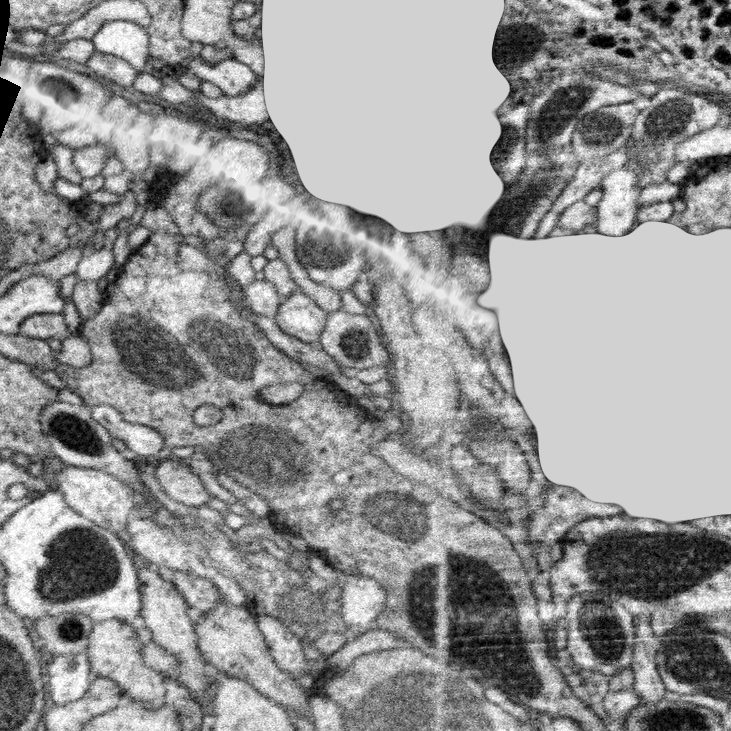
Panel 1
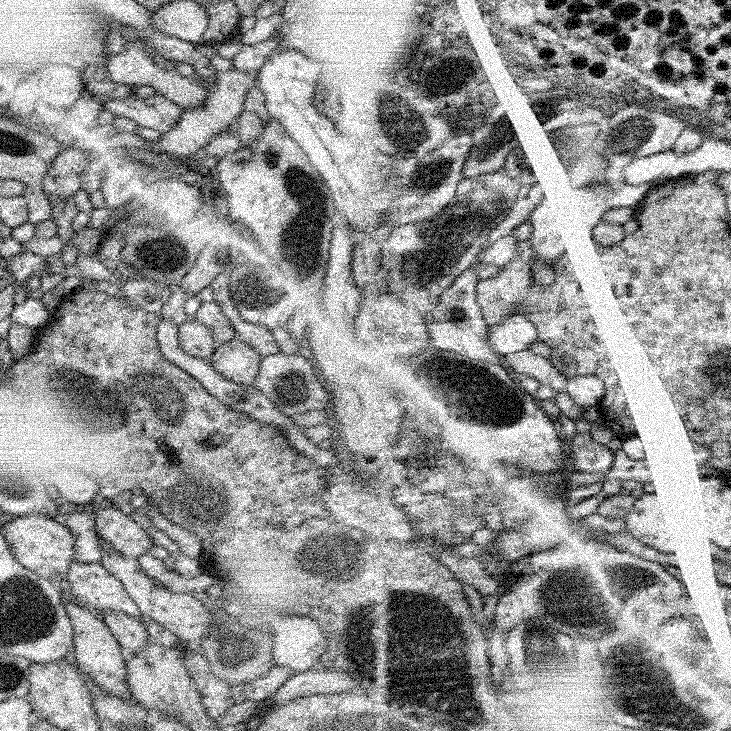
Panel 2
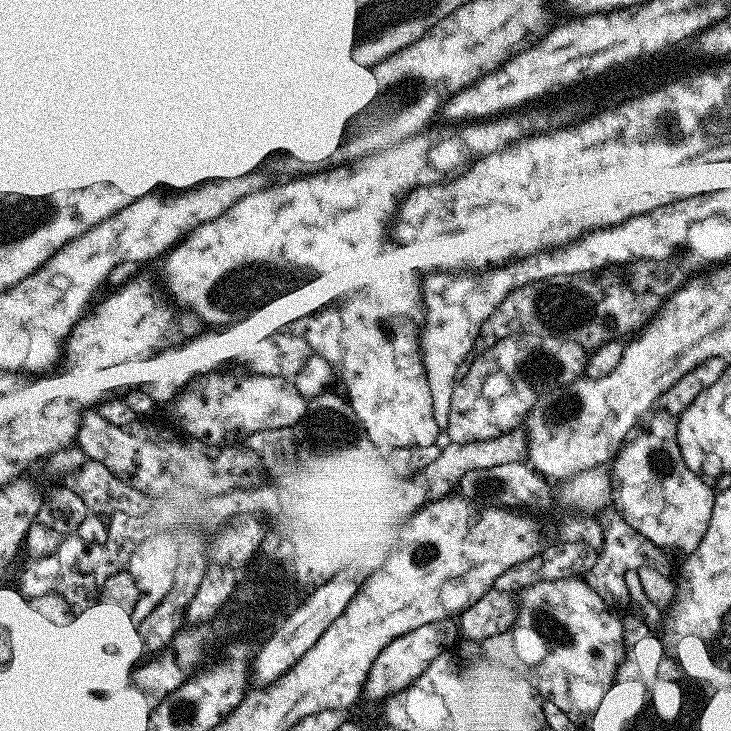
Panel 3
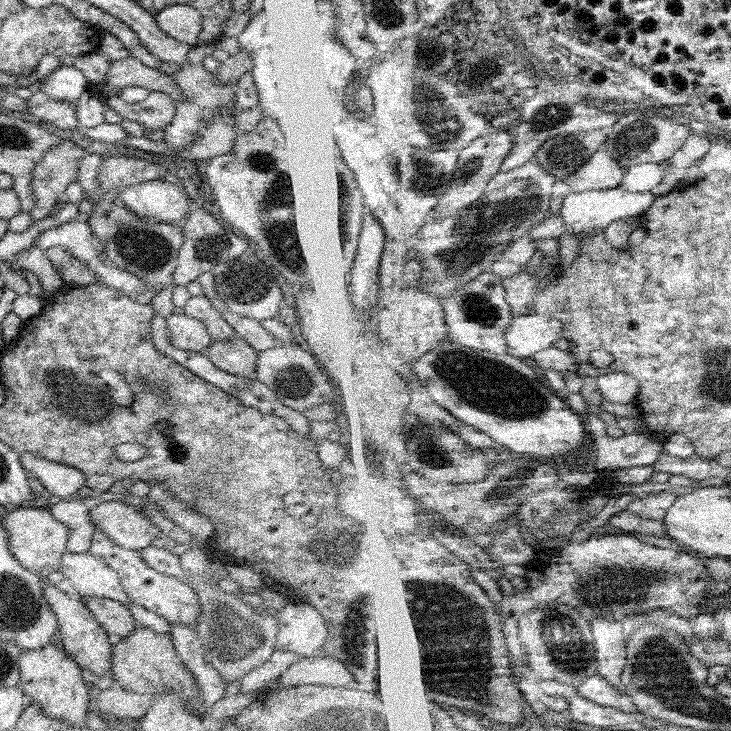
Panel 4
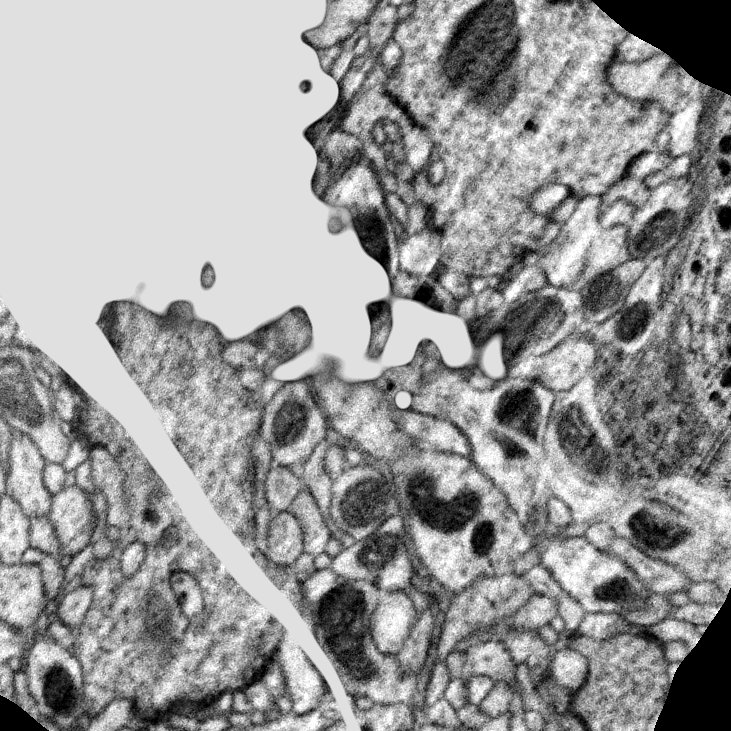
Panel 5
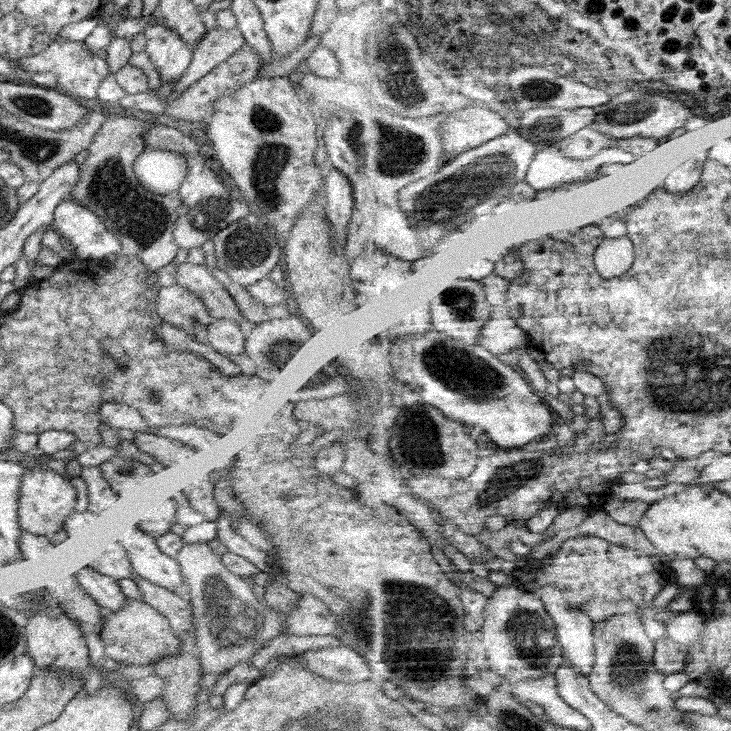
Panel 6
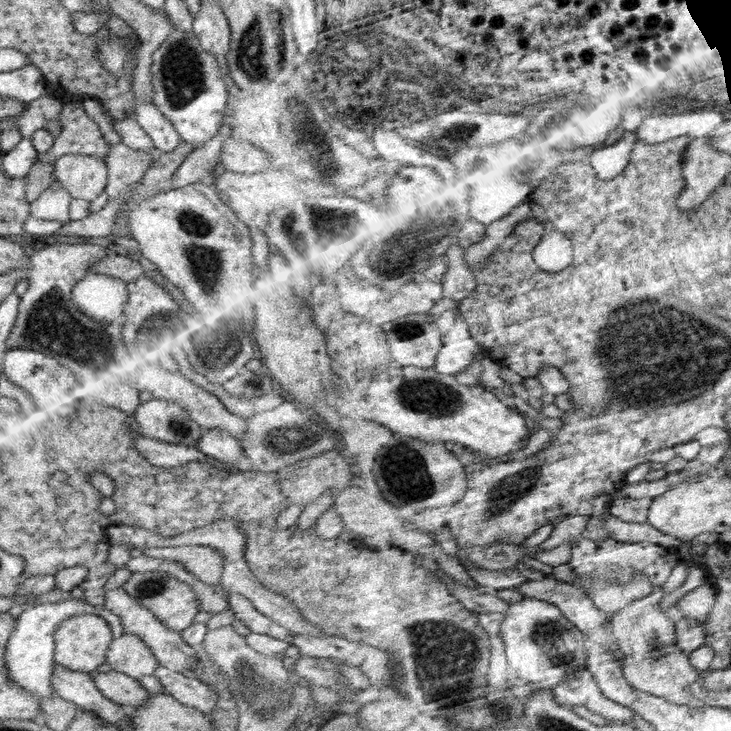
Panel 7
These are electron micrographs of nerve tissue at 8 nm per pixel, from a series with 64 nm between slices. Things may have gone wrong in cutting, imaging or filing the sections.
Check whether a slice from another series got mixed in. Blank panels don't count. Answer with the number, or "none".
3

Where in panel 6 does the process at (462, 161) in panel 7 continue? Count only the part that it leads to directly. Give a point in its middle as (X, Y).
(545, 126)

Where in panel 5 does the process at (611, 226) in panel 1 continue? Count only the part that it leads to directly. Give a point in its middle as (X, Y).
(564, 259)

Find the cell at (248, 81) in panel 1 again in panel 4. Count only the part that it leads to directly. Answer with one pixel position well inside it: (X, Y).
(156, 112)

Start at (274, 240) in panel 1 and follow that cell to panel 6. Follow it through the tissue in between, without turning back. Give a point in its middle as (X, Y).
(251, 311)

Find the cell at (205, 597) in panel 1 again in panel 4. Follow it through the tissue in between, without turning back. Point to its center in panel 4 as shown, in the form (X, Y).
(115, 617)

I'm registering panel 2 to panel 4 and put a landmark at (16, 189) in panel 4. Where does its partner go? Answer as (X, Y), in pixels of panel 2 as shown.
(25, 197)

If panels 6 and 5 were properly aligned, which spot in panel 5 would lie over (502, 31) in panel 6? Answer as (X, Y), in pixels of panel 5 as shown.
(671, 375)

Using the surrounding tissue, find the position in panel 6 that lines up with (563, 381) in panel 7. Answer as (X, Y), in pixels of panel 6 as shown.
(592, 379)

